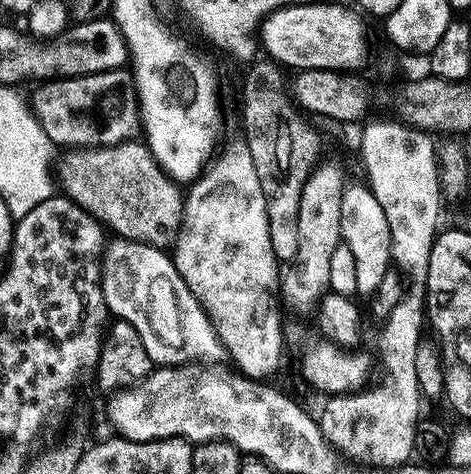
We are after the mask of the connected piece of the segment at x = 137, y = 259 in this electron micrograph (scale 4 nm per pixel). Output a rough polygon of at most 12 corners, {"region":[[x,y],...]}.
{"region":[[113,238],[99,256],[110,313],[154,365],[222,359],[166,249]]}

